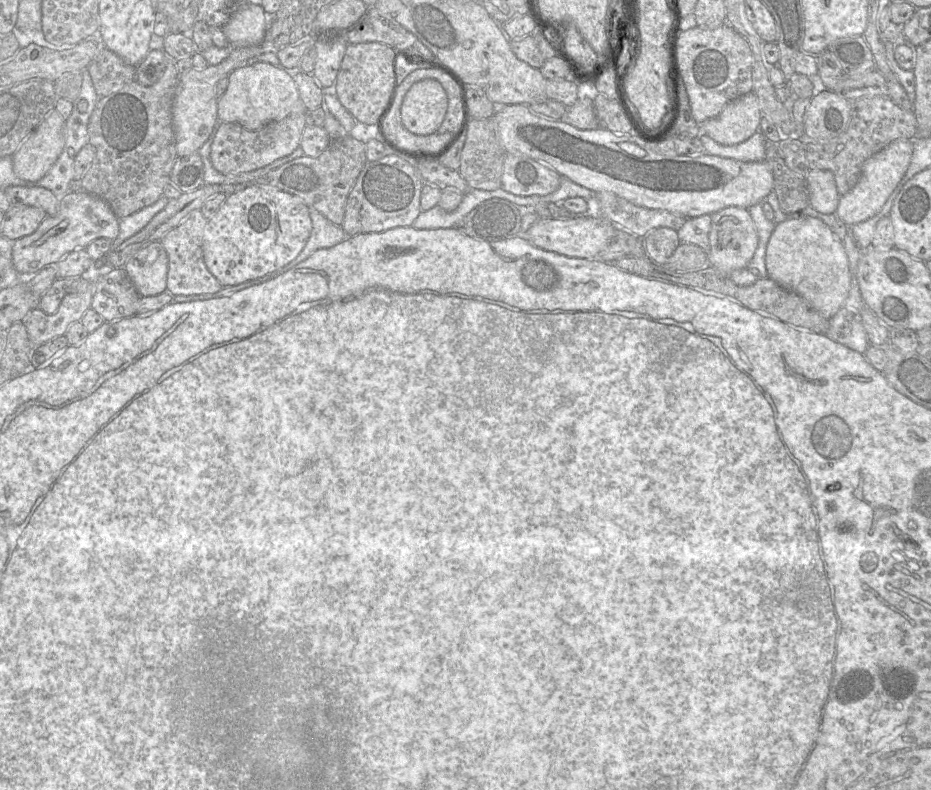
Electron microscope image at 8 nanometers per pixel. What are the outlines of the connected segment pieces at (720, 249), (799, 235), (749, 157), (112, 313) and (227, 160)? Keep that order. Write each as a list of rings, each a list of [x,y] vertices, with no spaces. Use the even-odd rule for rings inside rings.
[[[729,206],[711,215],[711,227],[709,231],[711,266],[725,275],[745,268],[752,259],[758,247],[758,234],[749,213],[749,208]]]
[[[802,216],[776,223],[766,248],[766,270],[769,278],[803,298],[825,318],[837,313],[851,288],[849,260],[831,227],[821,219]]]
[[[760,130],[744,142],[734,145],[719,144],[705,133],[701,133],[699,138],[708,154],[744,162],[765,160],[766,138]]]
[[[106,268],[96,281],[91,309],[100,314],[105,322],[116,321],[138,315],[141,298],[123,268]]]
[[[291,112],[280,121],[267,124],[259,130],[247,130],[236,123],[220,123],[211,146],[210,159],[221,174],[234,175],[265,167],[273,161],[290,155],[300,146],[305,129],[306,112]]]

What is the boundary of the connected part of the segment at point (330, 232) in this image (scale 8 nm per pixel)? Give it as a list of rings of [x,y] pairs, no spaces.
[[[310,208],[312,231],[301,253],[289,264],[272,273],[276,276],[287,272],[291,268],[306,260],[315,251],[323,248],[331,248],[348,237],[341,225],[335,225],[316,209]]]

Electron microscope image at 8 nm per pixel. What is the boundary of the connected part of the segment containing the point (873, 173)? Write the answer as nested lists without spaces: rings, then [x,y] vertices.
[[[898,139],[869,157],[863,164],[856,185],[840,196],[836,215],[848,226],[853,226],[875,216],[906,173],[913,153],[911,139]]]

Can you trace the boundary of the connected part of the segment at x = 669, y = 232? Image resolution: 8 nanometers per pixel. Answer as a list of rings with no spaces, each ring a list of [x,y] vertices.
[[[657,227],[642,237],[645,255],[657,264],[665,264],[681,243],[677,230]]]

